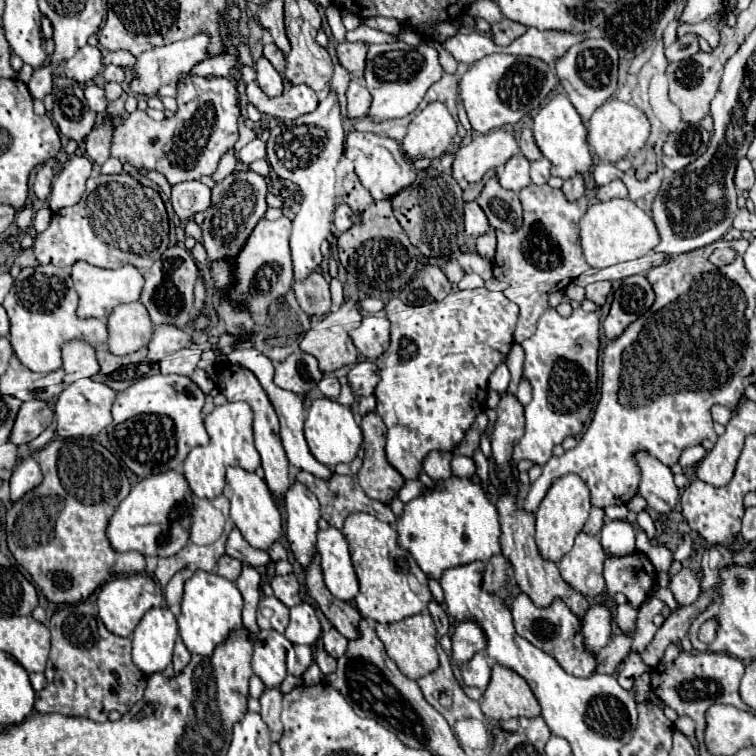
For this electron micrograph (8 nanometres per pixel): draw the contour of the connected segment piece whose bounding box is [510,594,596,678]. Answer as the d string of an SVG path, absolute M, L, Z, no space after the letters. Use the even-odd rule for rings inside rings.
M518 594L512 600L510 612L514 616L516 634L526 638L532 646L544 650L552 658L556 658L556 662L562 666L564 672L568 672L572 676L582 676L582 678L586 678L594 672L596 660L582 646L582 628L578 624L578 618L568 610L568 606L562 600L554 600L554 604L550 608L536 608L534 602L526 594Z

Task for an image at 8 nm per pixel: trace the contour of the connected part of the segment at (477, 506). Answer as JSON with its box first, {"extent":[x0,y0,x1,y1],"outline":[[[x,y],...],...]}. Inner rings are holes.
{"extent":[396,476,500,578],"outline":[[[454,476],[438,482],[438,486],[430,494],[408,502],[396,526],[398,544],[410,550],[422,572],[434,578],[440,578],[446,568],[474,560],[488,562],[488,558],[500,554],[498,512],[484,488],[476,480],[460,480]]]}

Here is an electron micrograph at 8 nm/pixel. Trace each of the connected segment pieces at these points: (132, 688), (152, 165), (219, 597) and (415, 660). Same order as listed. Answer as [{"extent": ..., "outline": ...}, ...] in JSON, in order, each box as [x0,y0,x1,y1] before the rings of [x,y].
[{"extent":[36,602,148,722],"outline":[[[78,602],[60,608],[50,618],[52,652],[46,664],[46,688],[36,692],[38,712],[58,712],[106,722],[112,710],[126,714],[142,696],[148,676],[132,662],[130,638],[106,630],[92,602]]]},{"extent":[110,76,240,186],"outline":[[[182,76],[178,92],[178,110],[176,114],[168,116],[162,122],[148,118],[148,114],[130,114],[124,122],[116,124],[116,134],[112,134],[110,154],[118,158],[122,164],[130,164],[138,170],[154,170],[166,176],[168,184],[174,186],[176,182],[200,180],[202,176],[212,176],[218,170],[218,162],[226,150],[230,150],[238,140],[238,118],[240,108],[236,100],[236,82],[230,78],[188,78]]]},{"extent":[178,570,242,656],"outline":[[[198,570],[186,584],[184,584],[184,598],[182,598],[182,614],[178,616],[178,630],[180,638],[188,646],[192,654],[212,656],[214,648],[224,644],[232,632],[242,630],[242,594],[234,582],[222,578],[216,572],[202,572]]]},{"extent":[376,614,438,680],"outline":[[[414,614],[394,624],[376,624],[376,636],[382,640],[386,654],[398,664],[402,674],[412,680],[430,674],[438,666],[438,652],[436,652],[436,626],[430,614]]]}]

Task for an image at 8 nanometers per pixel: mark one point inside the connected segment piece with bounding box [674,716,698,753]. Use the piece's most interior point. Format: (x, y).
(686, 725)

